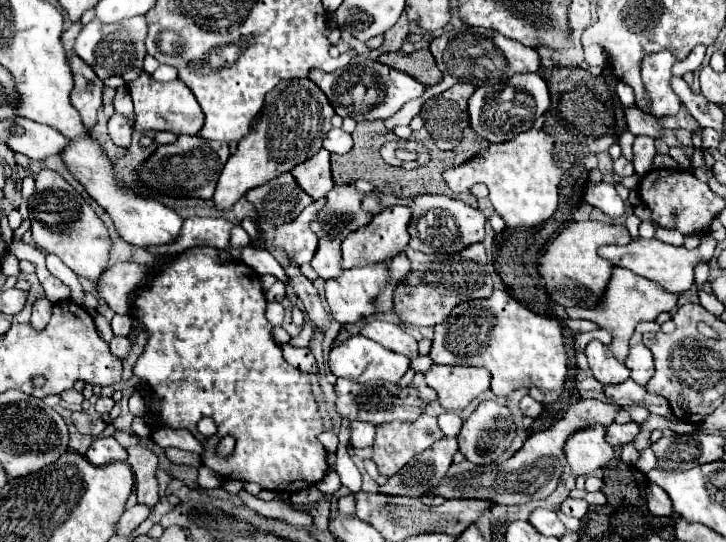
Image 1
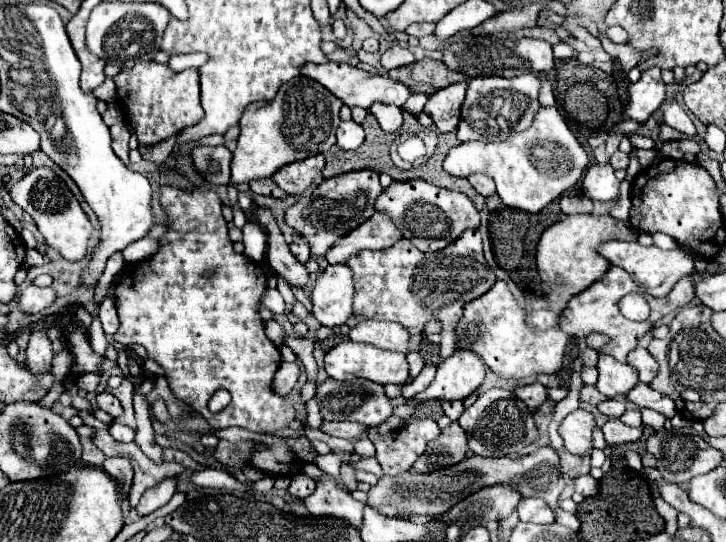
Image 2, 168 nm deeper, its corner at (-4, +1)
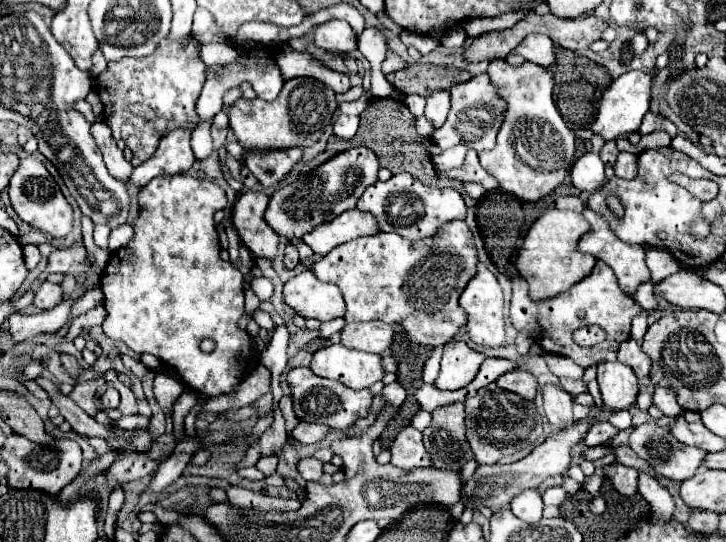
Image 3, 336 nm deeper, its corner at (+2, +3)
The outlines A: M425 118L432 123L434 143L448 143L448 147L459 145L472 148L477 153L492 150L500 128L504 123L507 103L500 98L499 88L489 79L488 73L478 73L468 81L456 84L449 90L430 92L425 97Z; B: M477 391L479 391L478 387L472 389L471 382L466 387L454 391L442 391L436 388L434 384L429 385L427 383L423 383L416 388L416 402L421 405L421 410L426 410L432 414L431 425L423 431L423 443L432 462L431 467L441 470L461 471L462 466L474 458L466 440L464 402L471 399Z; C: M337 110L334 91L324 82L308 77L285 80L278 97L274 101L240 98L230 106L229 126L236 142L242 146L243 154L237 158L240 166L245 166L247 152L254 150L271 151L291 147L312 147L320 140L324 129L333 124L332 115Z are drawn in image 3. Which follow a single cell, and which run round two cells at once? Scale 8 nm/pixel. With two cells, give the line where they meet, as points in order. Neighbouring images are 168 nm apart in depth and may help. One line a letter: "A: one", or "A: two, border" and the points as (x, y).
A: two, border (449, 90), (450, 108), (443, 123), (435, 128)
B: two, border (463, 402), (458, 401), (442, 405), (437, 407), (432, 413)
C: one

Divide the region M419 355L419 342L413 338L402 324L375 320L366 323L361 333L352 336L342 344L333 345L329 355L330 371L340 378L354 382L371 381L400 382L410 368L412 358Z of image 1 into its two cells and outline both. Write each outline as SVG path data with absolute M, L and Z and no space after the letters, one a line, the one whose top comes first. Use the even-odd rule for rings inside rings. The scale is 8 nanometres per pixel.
M375 320L366 323L361 333L366 338L371 338L381 346L408 358L416 358L419 355L419 342L413 338L402 324L396 325L392 322Z
M362 333L352 336L342 344L333 345L329 355L330 371L340 378L349 378L354 382L365 383L371 381L400 382L400 379L410 368L411 359L404 354L394 352L366 338Z

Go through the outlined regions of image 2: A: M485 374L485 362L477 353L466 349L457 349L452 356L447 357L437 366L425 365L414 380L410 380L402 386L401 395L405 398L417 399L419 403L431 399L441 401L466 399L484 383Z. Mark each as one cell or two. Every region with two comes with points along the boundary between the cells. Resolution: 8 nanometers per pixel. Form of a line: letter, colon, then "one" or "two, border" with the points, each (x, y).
A: two, border (437, 366), (429, 384), (412, 397)

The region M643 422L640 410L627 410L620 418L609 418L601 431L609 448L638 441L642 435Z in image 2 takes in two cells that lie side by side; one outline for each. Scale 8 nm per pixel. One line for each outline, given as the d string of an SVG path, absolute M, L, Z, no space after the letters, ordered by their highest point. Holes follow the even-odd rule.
M640 410L625 411L625 413L623 413L622 416L620 416L620 421L622 421L624 425L629 425L629 427L643 426Z
M609 418L604 425L602 425L601 431L603 433L604 439L609 448L617 445L622 445L632 443L633 441L638 441L642 435L641 427L629 427L629 425L624 425L620 418Z

